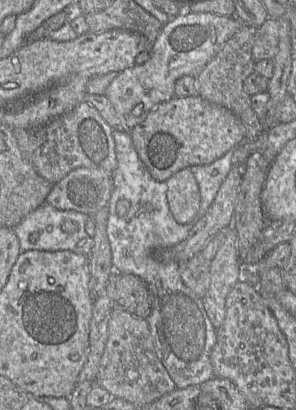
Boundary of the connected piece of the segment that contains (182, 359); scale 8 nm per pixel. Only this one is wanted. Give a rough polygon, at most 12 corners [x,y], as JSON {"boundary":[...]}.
{"boundary":[[113,129],[113,273],[153,294],[146,320],[178,389],[215,377],[217,341],[179,263],[185,240],[130,133]]}

